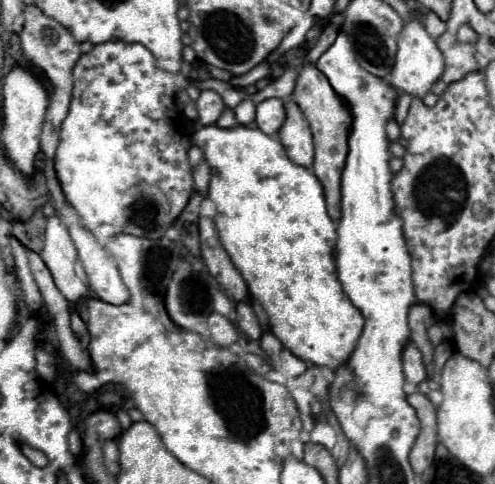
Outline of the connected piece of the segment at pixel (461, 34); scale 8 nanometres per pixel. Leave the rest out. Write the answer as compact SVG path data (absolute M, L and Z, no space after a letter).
M462 24L458 30L458 40L464 44L474 44L478 40L478 34L472 30L470 24Z

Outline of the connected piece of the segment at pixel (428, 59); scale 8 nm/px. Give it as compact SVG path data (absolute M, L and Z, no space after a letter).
M410 20L408 24L404 24L398 36L398 52L396 52L392 74L390 74L390 84L398 92L406 92L406 94L422 98L426 92L430 92L432 84L442 76L442 72L444 72L444 58L436 46L436 40L428 36L420 20Z

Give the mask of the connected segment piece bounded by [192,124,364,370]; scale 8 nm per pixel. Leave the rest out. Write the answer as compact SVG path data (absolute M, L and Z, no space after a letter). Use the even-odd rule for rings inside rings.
M212 124L200 128L192 140L204 152L210 168L214 168L208 196L218 210L216 228L220 242L230 254L236 270L244 276L250 294L268 314L272 334L284 344L284 348L300 356L304 362L328 366L332 370L338 368L352 354L362 332L364 318L360 310L352 306L336 276L336 226L326 212L320 180L316 180L308 168L292 164L278 138L260 132L260 128L240 124L234 128L218 128Z

